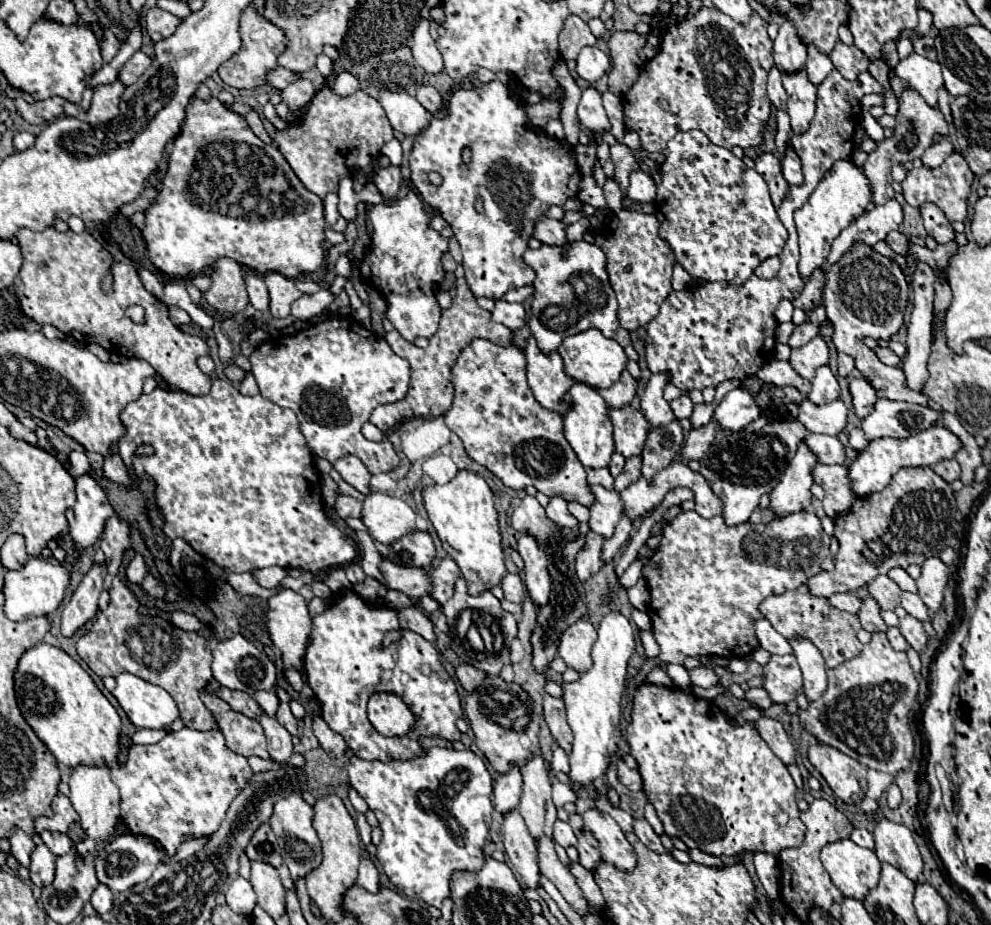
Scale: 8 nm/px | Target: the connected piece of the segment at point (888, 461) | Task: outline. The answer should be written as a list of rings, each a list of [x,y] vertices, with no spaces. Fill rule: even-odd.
[[[943,425],[915,433],[913,437],[907,437],[907,439],[891,439],[891,437],[875,439],[863,451],[859,451],[859,455],[849,465],[847,477],[851,481],[851,491],[857,497],[865,497],[869,493],[881,491],[889,485],[891,477],[901,467],[925,467],[925,465],[935,465],[937,461],[943,461],[943,459],[953,459],[959,447],[961,447],[961,441],[957,441],[957,437],[949,433],[949,429],[945,429]]]

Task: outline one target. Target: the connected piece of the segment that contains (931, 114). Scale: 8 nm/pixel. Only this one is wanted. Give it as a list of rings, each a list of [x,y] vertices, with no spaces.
[[[911,87],[903,89],[901,95],[899,95],[899,111],[895,115],[895,127],[891,129],[891,137],[889,139],[883,139],[883,141],[877,141],[877,147],[875,151],[869,153],[863,169],[865,169],[865,175],[869,177],[871,185],[873,185],[873,203],[875,205],[881,205],[885,203],[887,199],[893,199],[895,197],[895,191],[891,187],[891,167],[893,165],[899,165],[899,163],[907,163],[907,161],[913,161],[913,159],[919,159],[923,155],[923,151],[931,145],[935,145],[935,135],[941,135],[945,137],[947,135],[947,121],[945,117],[939,113],[939,109],[931,107],[925,103],[925,99]]]

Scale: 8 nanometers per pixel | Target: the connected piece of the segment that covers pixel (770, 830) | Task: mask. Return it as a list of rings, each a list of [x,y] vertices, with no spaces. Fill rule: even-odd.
[[[643,683],[635,691],[635,697],[633,697],[631,725],[627,727],[627,743],[629,743],[631,755],[635,757],[635,761],[639,765],[639,773],[641,773],[641,779],[643,779],[643,791],[647,795],[647,801],[653,803],[655,811],[657,811],[657,817],[661,819],[661,823],[665,827],[665,833],[669,837],[681,839],[689,849],[697,849],[699,847],[699,851],[703,851],[703,853],[709,853],[709,855],[715,855],[715,857],[723,857],[723,855],[739,855],[739,853],[747,853],[747,851],[749,853],[767,851],[767,853],[777,855],[785,847],[801,845],[801,841],[805,837],[805,825],[799,819],[799,809],[797,809],[797,801],[795,801],[795,789],[797,789],[795,781],[789,775],[789,771],[783,765],[783,761],[773,755],[773,751],[765,745],[765,741],[759,737],[759,733],[753,729],[751,723],[745,723],[743,727],[735,727],[729,721],[729,717],[713,701],[701,699],[701,697],[697,697],[697,695],[693,695],[689,691],[683,691],[683,689],[677,689],[677,687],[659,687],[659,685]],[[777,811],[785,811],[789,815],[789,821],[787,821],[785,827],[781,827],[775,821],[775,813]]]

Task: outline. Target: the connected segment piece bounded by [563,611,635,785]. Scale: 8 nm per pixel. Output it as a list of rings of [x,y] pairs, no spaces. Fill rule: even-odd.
[[[619,611],[607,613],[603,617],[597,633],[599,633],[599,637],[591,651],[593,667],[589,671],[581,673],[579,681],[565,683],[565,687],[563,687],[567,719],[569,719],[569,727],[573,731],[573,751],[569,755],[569,763],[571,763],[569,779],[573,783],[581,783],[581,785],[601,779],[607,771],[611,755],[617,749],[617,743],[621,739],[621,731],[619,731],[621,695],[625,689],[627,663],[629,663],[631,655],[635,653],[633,627],[623,613],[619,613]]]

